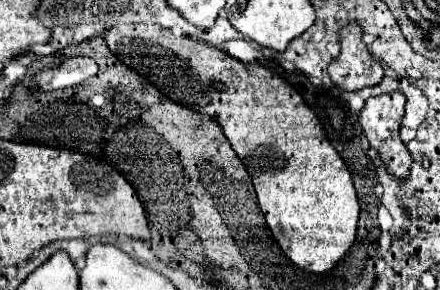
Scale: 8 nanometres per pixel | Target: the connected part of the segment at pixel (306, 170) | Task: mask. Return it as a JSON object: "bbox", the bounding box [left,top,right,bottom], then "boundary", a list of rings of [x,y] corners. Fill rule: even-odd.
{"bbox":[105,23,357,273],"boundary":[[[153,23],[115,25],[105,33],[105,41],[119,61],[157,85],[163,95],[217,119],[233,151],[251,169],[267,227],[299,269],[327,273],[339,263],[355,243],[357,193],[349,169],[293,85],[259,63],[241,63],[217,47],[175,37]]]}

